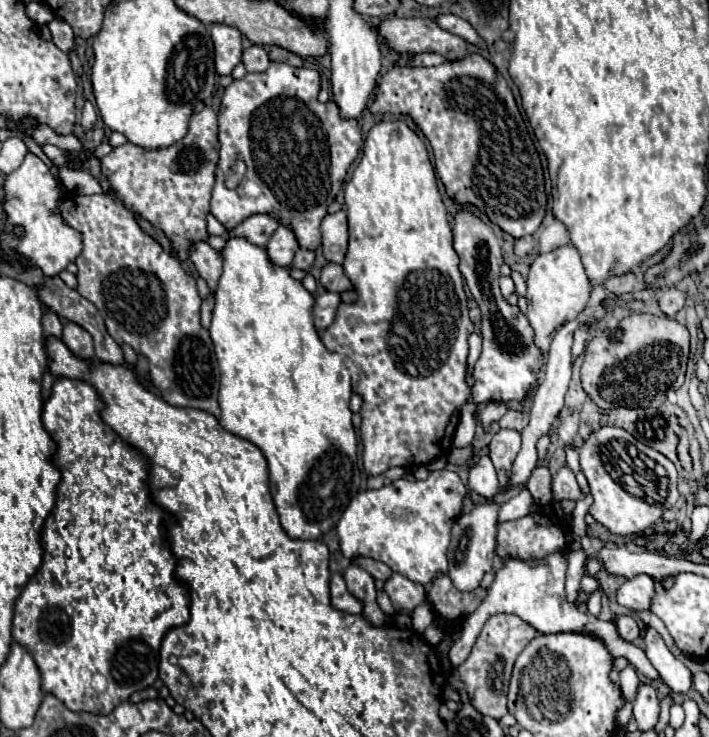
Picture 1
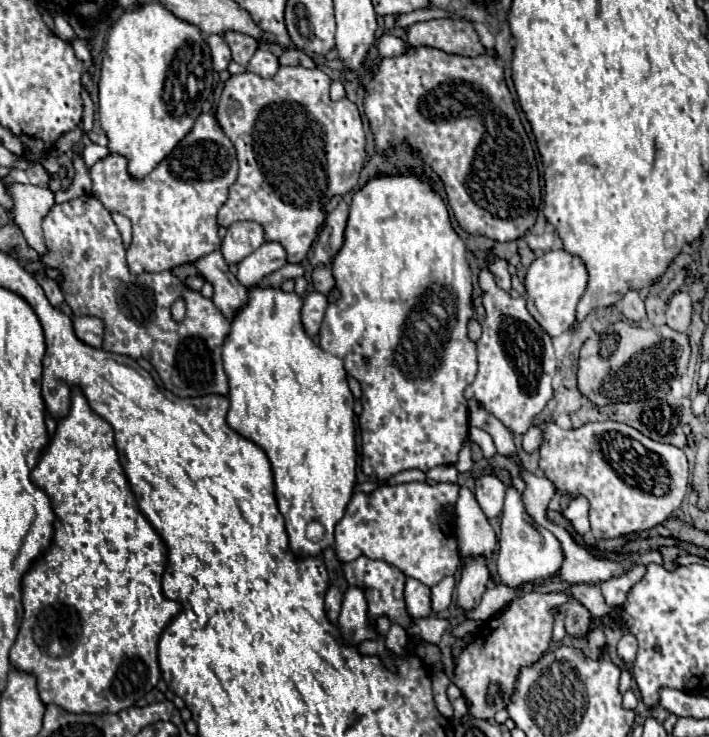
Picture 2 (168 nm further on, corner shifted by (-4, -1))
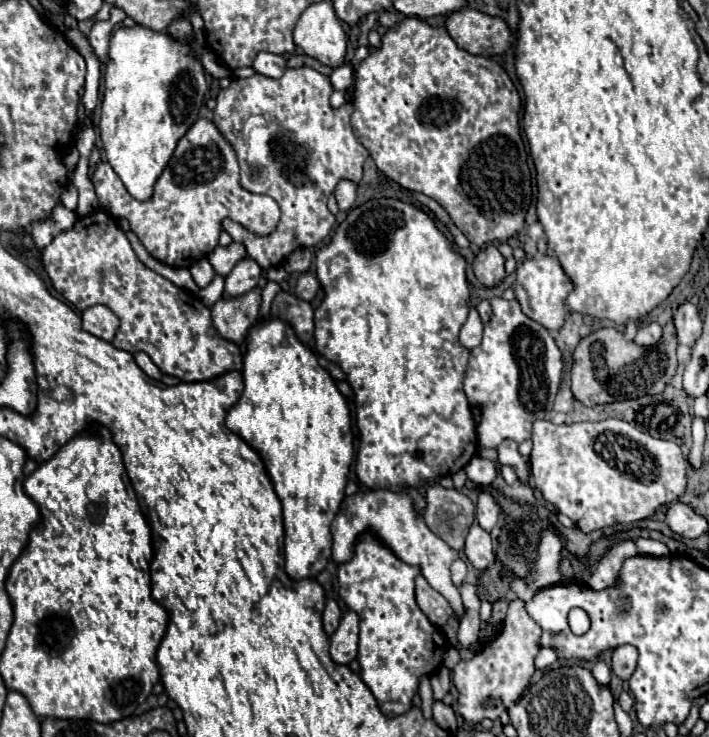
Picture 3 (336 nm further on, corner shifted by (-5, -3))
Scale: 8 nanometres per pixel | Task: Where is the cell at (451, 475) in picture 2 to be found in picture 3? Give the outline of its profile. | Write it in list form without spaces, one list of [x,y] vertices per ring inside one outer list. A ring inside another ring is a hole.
[[[473,524],[469,530],[467,542],[465,542],[465,556],[477,570],[485,570],[489,564],[495,561],[493,540],[479,524]]]

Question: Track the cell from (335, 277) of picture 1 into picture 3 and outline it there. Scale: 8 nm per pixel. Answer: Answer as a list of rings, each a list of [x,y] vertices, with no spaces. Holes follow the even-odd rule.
[[[301,274],[297,278],[297,284],[295,284],[295,296],[297,298],[311,300],[317,290],[319,290],[319,280],[315,278],[315,274]]]

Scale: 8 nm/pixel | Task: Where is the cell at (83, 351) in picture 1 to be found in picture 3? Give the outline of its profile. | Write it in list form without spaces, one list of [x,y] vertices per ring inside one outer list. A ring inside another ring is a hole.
[[[91,306],[83,314],[83,328],[97,338],[103,338],[111,342],[115,338],[115,332],[119,328],[119,318],[107,308],[107,306]]]

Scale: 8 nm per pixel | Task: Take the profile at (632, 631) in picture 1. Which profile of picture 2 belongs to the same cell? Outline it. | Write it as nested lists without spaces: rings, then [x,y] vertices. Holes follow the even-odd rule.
[[[626,632],[620,642],[618,642],[618,656],[626,662],[626,664],[632,664],[634,662],[634,656],[636,656],[636,650],[638,650],[638,640],[634,634]]]

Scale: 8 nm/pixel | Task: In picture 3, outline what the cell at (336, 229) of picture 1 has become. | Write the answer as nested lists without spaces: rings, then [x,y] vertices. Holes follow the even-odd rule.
[[[339,180],[335,188],[335,198],[337,198],[339,210],[349,210],[357,198],[357,184],[353,180]]]

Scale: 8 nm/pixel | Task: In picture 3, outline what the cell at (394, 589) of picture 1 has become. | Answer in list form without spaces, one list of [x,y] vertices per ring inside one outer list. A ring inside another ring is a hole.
[[[417,576],[417,588],[415,588],[415,594],[417,594],[417,604],[419,608],[423,610],[423,614],[435,624],[435,626],[445,626],[445,622],[449,620],[449,616],[453,614],[449,602],[429,586],[429,582],[423,578],[423,576]]]

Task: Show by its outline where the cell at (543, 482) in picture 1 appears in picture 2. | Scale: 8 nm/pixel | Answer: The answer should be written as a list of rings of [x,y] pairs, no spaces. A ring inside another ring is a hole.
[[[608,420],[564,430],[556,422],[544,422],[540,428],[544,430],[544,442],[540,446],[540,468],[558,490],[568,492],[570,496],[576,496],[582,490],[582,494],[590,500],[590,524],[596,540],[608,540],[658,526],[672,516],[688,492],[688,460],[684,452],[670,444],[654,442],[628,424]]]

